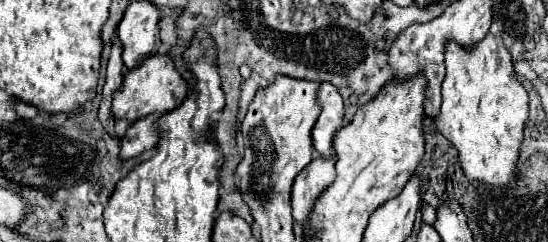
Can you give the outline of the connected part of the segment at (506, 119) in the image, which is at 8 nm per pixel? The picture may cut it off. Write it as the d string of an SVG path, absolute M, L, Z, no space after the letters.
M487 34L473 52L465 52L459 44L449 42L445 50L447 76L443 80L441 116L437 118L437 130L455 146L457 160L469 182L485 184L489 188L515 188L517 186L517 160L523 142L523 130L529 116L529 96L523 84L513 72L509 52L505 52L501 40Z

